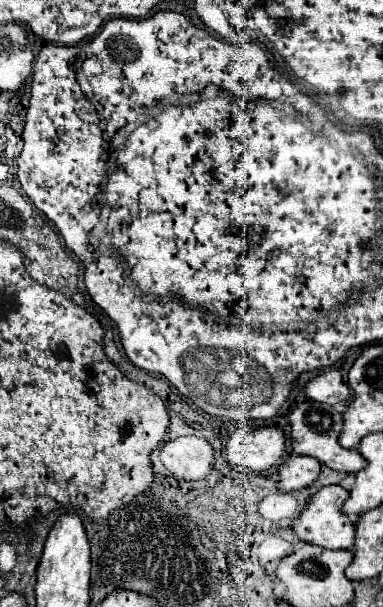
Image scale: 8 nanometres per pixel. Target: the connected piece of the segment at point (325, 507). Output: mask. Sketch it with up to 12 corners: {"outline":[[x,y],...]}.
{"outline":[[348,491],[314,493],[290,529],[324,549],[352,549],[354,521]]}

